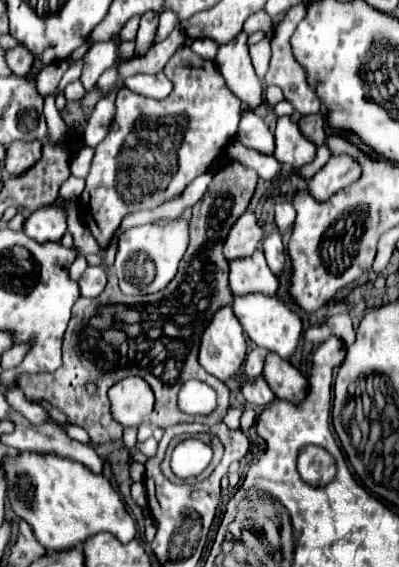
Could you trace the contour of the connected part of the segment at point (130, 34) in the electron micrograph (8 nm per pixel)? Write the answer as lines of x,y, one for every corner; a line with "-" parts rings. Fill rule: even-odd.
132,18
132,20
128,20
128,24
126,24
126,26
122,28
122,32
120,32
120,42
132,42
132,40
136,40
138,22
140,22
140,18

